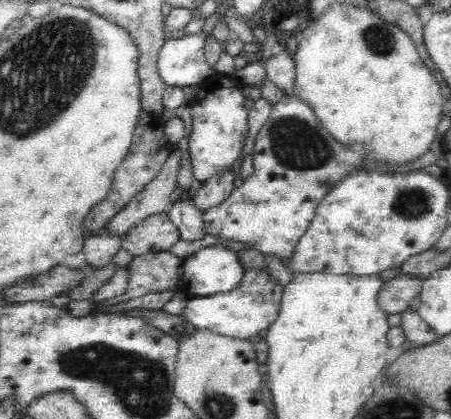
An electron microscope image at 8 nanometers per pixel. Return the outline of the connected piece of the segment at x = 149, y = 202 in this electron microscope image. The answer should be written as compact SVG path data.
M176 144L164 161L160 173L140 193L137 193L120 213L112 216L107 225L108 233L125 233L147 217L168 211L171 204L170 194L178 184L176 178L181 157L180 149Z

